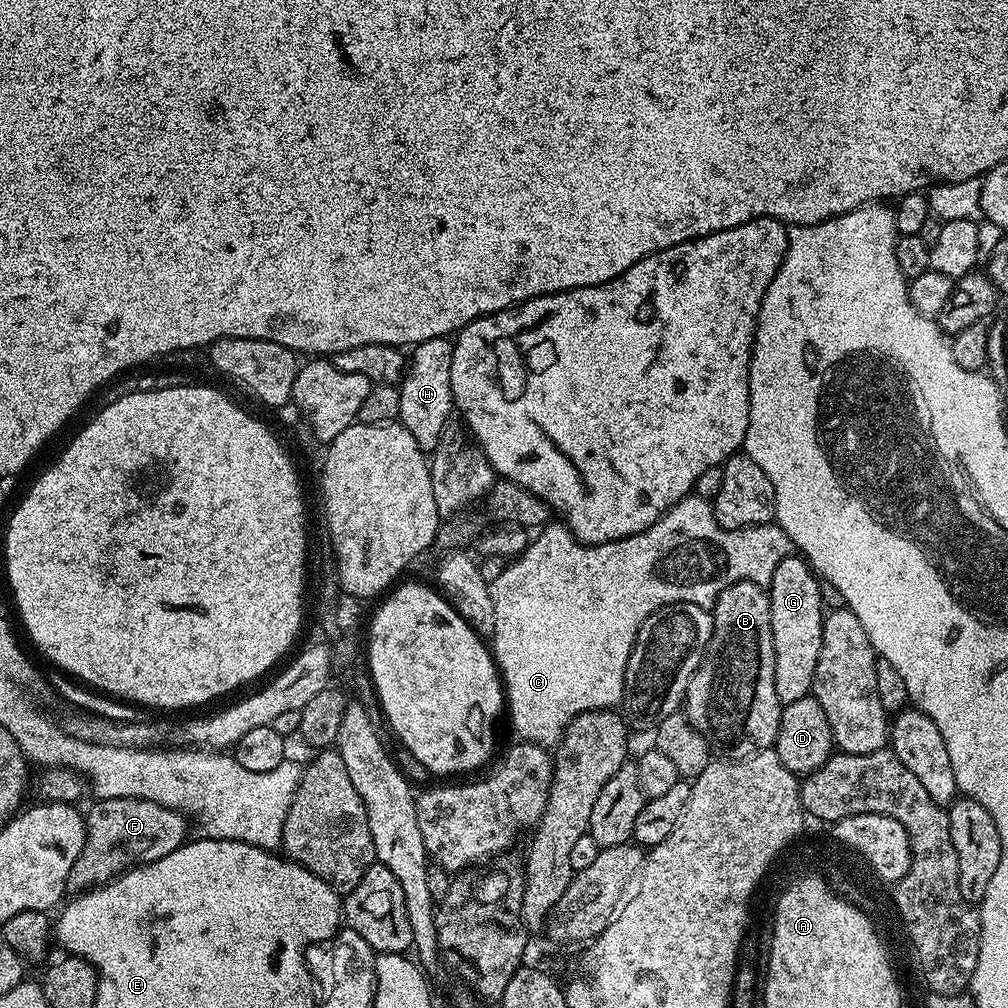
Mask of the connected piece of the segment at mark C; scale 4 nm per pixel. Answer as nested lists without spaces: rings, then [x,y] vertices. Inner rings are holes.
[[[695,494],[678,501],[661,520],[654,522],[654,526],[633,536],[605,544],[583,544],[581,540],[577,540],[576,535],[569,528],[564,527],[563,523],[549,522],[545,524],[529,539],[527,550],[511,562],[505,563],[502,574],[490,585],[494,602],[494,626],[490,637],[490,648],[494,653],[494,659],[502,677],[502,687],[506,693],[506,716],[512,719],[512,728],[520,735],[517,737],[524,742],[540,741],[545,748],[555,749],[560,739],[564,737],[568,723],[575,716],[581,716],[584,712],[601,711],[602,704],[592,700],[592,688],[604,688],[603,707],[608,710],[615,709],[618,704],[618,690],[623,689],[624,686],[626,666],[636,641],[636,635],[642,622],[646,622],[646,618],[650,618],[650,614],[654,614],[667,604],[697,604],[703,608],[711,609],[716,596],[722,594],[722,590],[726,590],[726,586],[734,586],[734,582],[749,580],[755,584],[767,586],[774,578],[774,570],[778,566],[778,562],[782,562],[789,552],[790,541],[779,524],[775,522],[759,524],[738,530],[724,528],[716,521],[716,515],[712,512],[712,504],[707,499]]]

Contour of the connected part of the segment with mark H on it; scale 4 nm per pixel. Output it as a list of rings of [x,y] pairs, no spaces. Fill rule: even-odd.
[[[439,336],[415,345],[410,352],[410,363],[407,365],[404,379],[400,381],[400,419],[406,430],[414,437],[414,442],[425,452],[431,454],[442,438],[442,430],[449,427],[448,415],[453,415],[454,401],[450,386],[450,358],[453,341]]]

